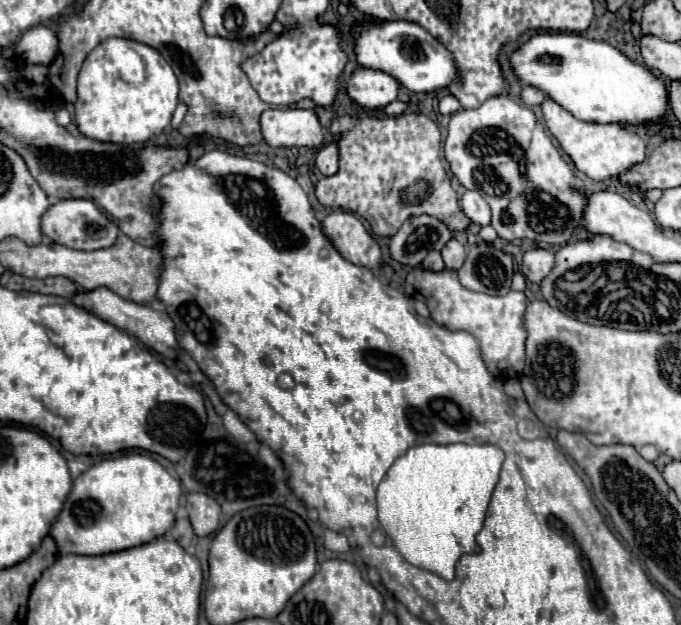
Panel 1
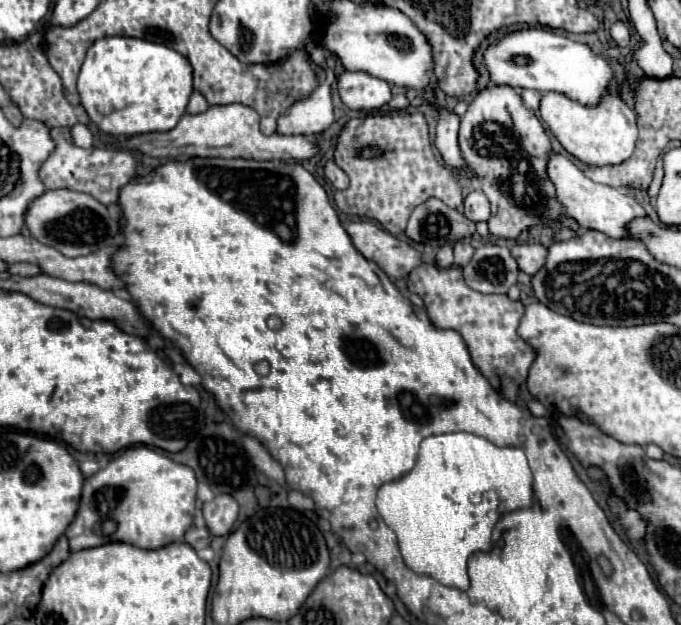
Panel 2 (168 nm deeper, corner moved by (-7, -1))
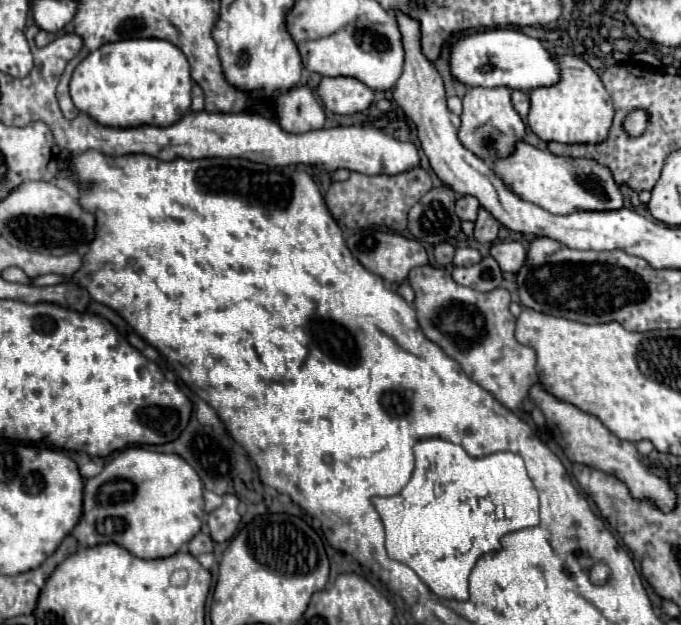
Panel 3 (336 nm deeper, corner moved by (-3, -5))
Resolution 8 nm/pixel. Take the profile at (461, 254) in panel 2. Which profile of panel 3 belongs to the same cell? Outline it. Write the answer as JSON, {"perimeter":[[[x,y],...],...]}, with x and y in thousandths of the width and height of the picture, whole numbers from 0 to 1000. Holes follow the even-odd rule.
{"perimeter":[[[680,395],[680,398],[671,398],[668,402],[668,411],[665,411],[665,424],[671,427],[680,427],[680,424],[695,424],[706,414],[706,405],[695,395]]]}

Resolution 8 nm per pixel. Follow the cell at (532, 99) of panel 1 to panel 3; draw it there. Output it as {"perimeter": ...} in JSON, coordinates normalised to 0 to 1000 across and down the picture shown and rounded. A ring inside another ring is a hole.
{"perimeter":[[[753,146],[753,152],[750,152],[750,162],[753,162],[753,171],[756,171],[756,178],[765,184],[765,190],[774,190],[774,181],[777,181],[777,171],[780,171],[777,152],[774,152],[771,146]]]}

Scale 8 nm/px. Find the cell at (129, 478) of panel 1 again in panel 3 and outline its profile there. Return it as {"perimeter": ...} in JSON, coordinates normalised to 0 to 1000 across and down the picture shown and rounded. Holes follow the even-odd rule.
{"perimeter":[[[189,715],[160,738],[142,763],[125,770],[122,827],[104,856],[116,875],[172,869],[201,891],[233,894],[260,885],[289,856],[295,827],[298,773],[275,738],[263,728]]]}

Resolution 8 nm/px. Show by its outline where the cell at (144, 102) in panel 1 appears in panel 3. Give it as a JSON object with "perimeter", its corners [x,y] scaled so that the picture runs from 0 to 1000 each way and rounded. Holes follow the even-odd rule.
{"perimeter":[[[186,62],[148,72],[134,82],[107,114],[104,158],[107,168],[140,187],[145,200],[254,200],[280,168],[280,120],[269,82],[236,62]]]}

